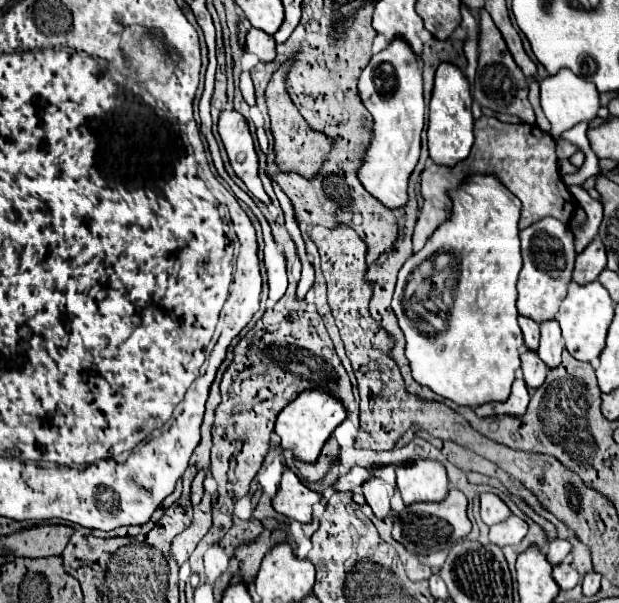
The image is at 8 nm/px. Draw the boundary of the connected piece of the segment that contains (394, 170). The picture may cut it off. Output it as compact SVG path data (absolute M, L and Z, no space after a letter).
M393 39L385 51L371 57L359 77L357 93L373 117L371 141L361 157L357 177L365 191L369 191L383 207L405 207L407 183L419 161L421 131L425 125L421 61L403 39Z

